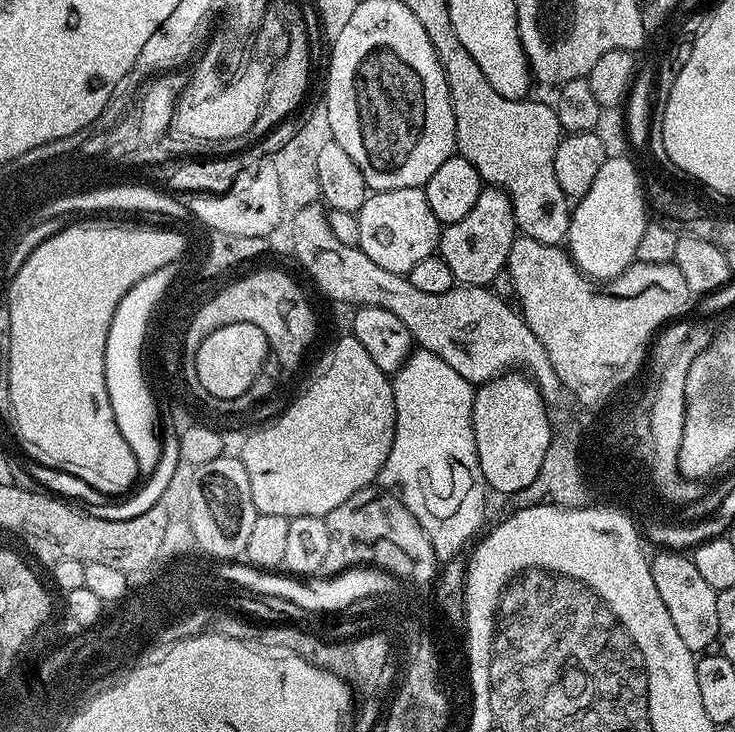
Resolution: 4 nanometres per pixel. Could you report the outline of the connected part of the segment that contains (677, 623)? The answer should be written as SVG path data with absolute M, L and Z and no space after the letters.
M660 550L657 556L651 557L652 573L654 574L654 586L658 586L658 594L662 602L666 602L666 610L670 610L670 622L674 622L674 630L682 642L694 654L704 654L708 648L718 640L718 602L716 591L710 587L694 566L691 555L683 551Z

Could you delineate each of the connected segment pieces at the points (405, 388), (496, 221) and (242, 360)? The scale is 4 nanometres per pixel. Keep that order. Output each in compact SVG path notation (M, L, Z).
M416 350L409 356L404 367L395 373L392 393L396 407L396 433L390 446L390 454L380 467L379 487L394 490L395 495L410 510L410 514L418 518L422 530L426 530L434 546L437 561L455 560L461 555L464 543L468 539L471 541L485 527L484 507L488 504L488 496L490 497L490 489L484 482L474 442L474 386L466 382L462 374L457 374L452 367L446 366L446 362L438 354Z
M481 187L474 210L453 224L443 225L440 233L438 254L450 266L456 284L460 286L488 286L496 275L505 271L510 246L516 241L518 229L512 199L500 188Z
M234 322L230 326L222 326L222 330L214 330L214 334L210 334L210 338L202 342L196 360L198 380L215 401L238 398L239 395L246 394L251 383L265 371L264 363L267 360L270 360L270 349L266 342L266 334L262 334L262 330L258 330L258 326L250 322Z

